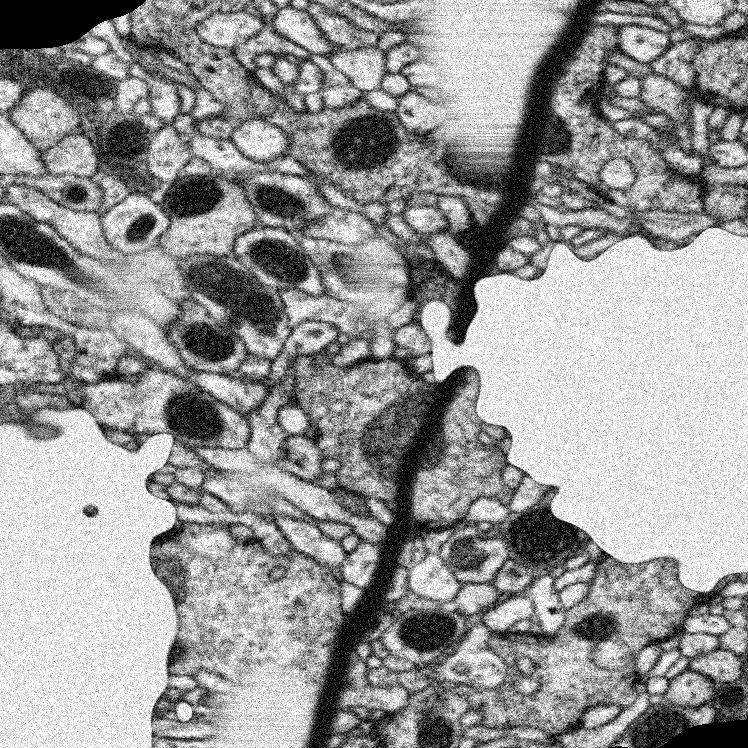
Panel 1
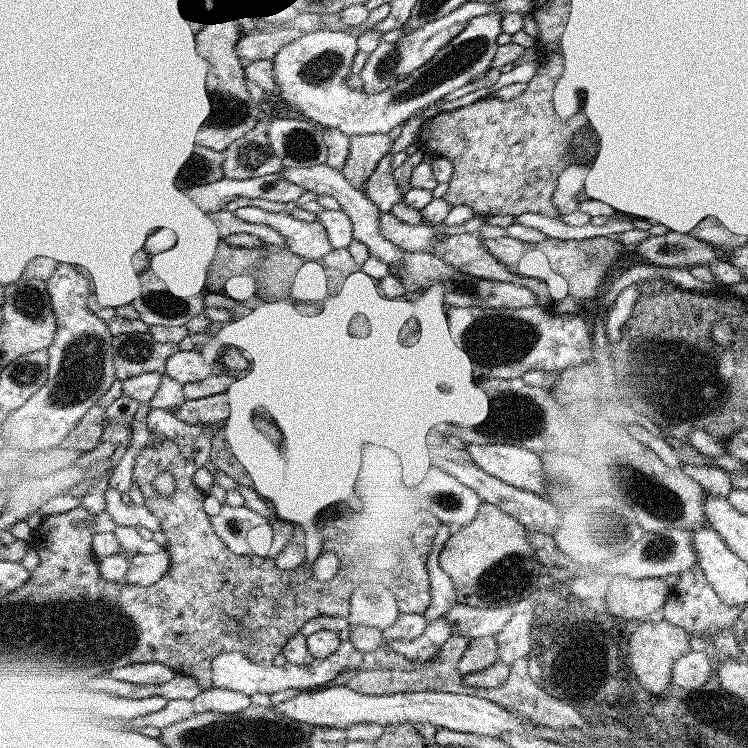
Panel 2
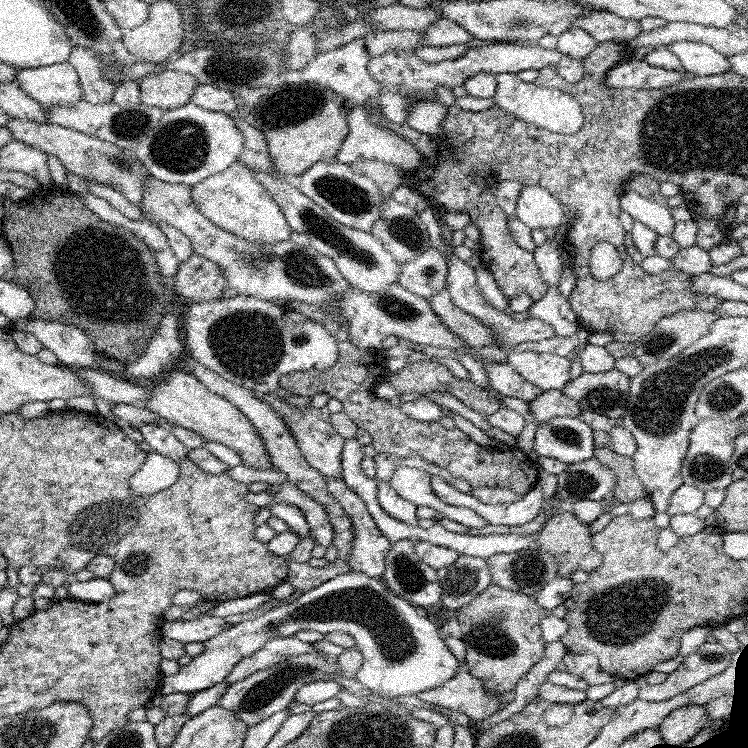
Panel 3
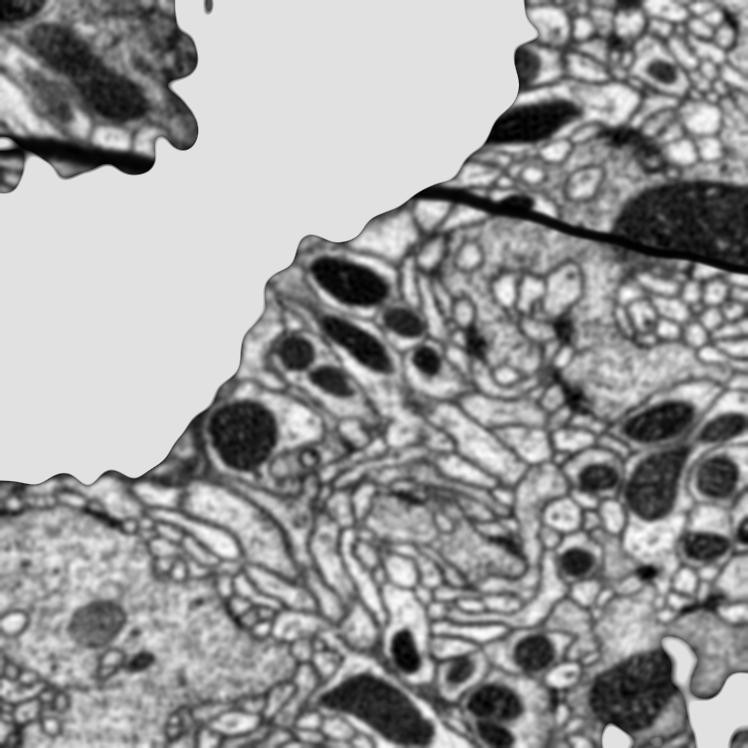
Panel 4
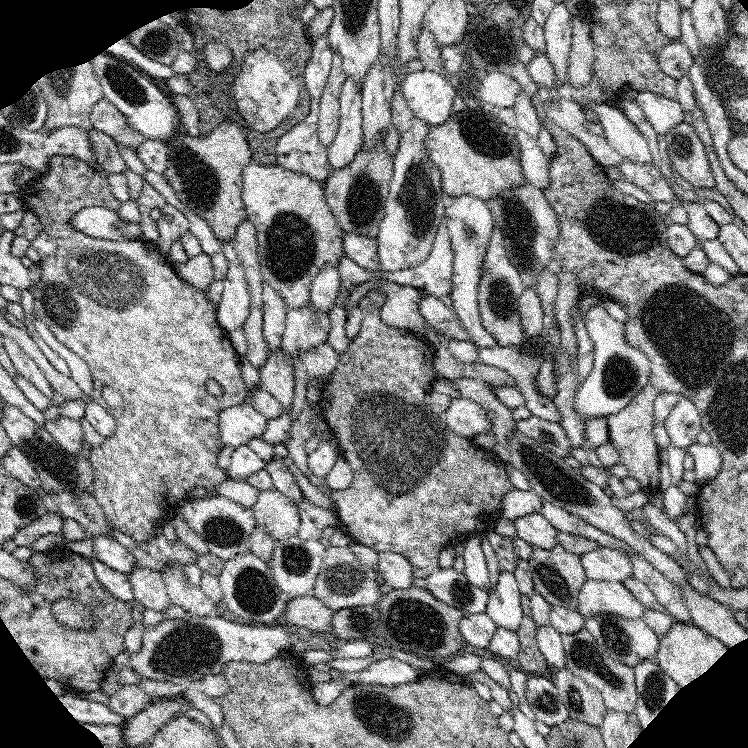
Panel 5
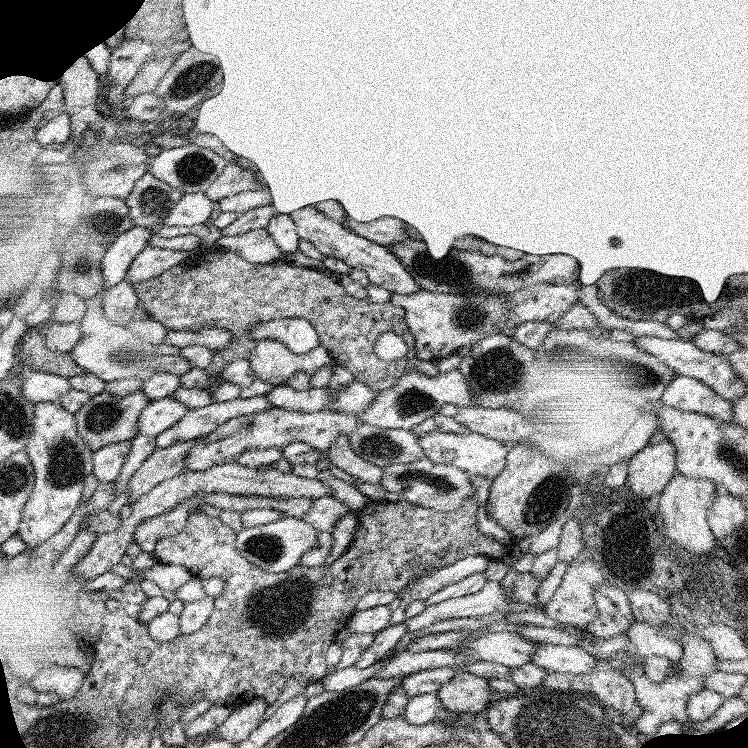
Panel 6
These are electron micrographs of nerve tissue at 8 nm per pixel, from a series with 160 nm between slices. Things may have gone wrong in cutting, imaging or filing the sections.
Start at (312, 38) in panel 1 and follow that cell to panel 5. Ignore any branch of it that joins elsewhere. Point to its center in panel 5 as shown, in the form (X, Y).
(663, 113)

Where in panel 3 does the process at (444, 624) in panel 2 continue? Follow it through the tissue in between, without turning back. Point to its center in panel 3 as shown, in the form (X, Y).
(402, 70)

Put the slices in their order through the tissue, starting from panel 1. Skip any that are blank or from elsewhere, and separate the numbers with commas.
1, 5, 6, 2, 3, 4

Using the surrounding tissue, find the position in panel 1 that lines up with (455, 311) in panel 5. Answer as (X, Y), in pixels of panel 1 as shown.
(347, 318)

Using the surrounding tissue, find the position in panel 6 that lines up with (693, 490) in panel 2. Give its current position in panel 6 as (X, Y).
(681, 358)

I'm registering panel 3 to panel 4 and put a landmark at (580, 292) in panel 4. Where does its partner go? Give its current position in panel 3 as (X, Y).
(590, 216)

